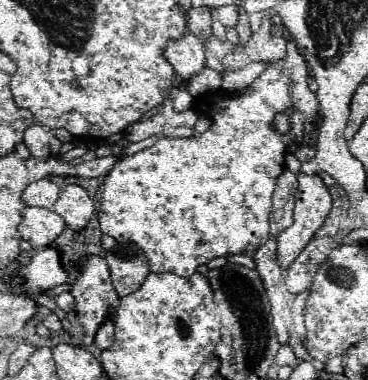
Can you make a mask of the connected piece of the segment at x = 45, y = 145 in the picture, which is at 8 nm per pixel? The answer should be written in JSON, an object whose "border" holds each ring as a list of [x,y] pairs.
{"border":[[[37,124],[35,126],[29,126],[25,130],[23,144],[29,148],[31,156],[35,156],[39,160],[49,158],[49,138],[47,138],[47,134],[43,134],[43,130]]]}

